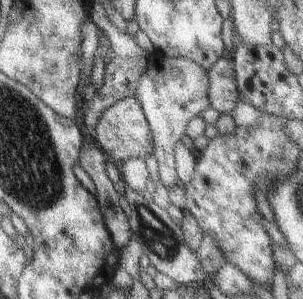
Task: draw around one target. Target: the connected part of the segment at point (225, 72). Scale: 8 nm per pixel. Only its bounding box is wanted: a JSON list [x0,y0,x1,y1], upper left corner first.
[208,56,239,114]

